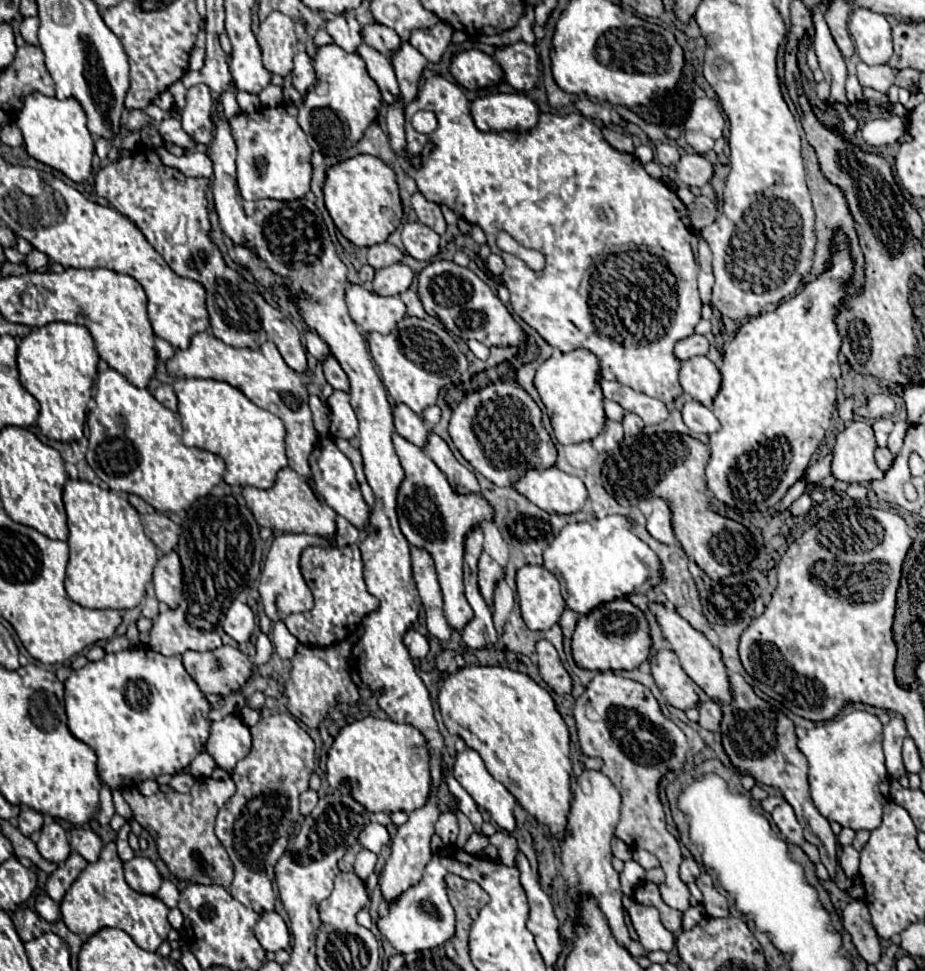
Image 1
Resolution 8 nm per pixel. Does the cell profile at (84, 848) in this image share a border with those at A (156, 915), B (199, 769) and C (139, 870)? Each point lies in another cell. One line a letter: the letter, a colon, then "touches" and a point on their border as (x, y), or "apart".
A: touches (98, 857)
B: apart
C: apart

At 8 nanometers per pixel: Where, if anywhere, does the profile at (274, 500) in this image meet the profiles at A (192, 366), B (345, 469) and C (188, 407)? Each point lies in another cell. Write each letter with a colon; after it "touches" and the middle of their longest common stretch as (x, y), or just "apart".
A: touches (298, 473)
B: touches (322, 499)
C: touches (269, 486)

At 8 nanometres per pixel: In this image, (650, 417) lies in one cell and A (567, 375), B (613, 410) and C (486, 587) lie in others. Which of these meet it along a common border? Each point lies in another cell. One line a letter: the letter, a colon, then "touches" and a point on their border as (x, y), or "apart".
A: touches (601, 387)
B: touches (616, 402)
C: apart

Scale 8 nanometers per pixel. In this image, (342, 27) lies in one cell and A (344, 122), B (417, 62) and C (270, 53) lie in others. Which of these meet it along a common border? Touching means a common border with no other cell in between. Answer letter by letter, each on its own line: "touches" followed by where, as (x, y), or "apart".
A: touches (344, 49)
B: apart
C: apart

